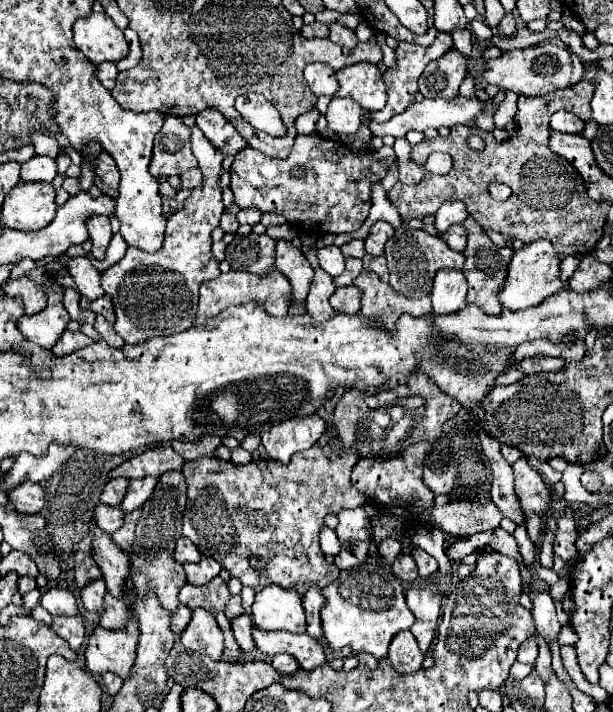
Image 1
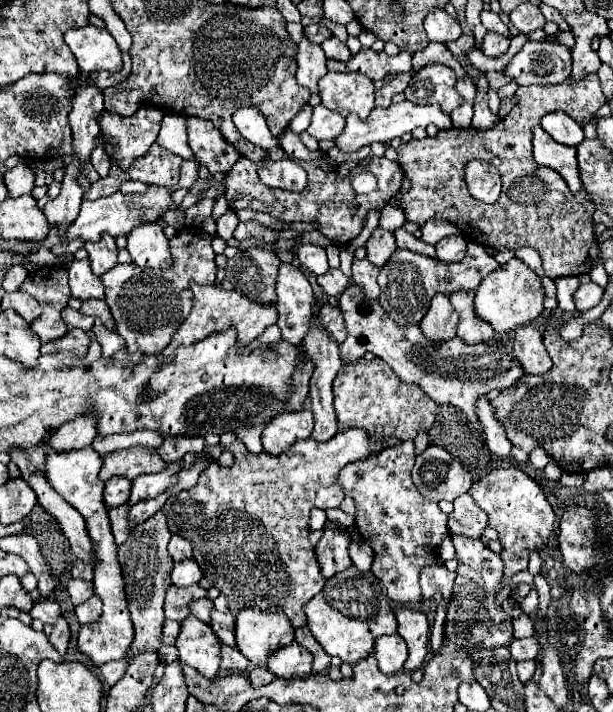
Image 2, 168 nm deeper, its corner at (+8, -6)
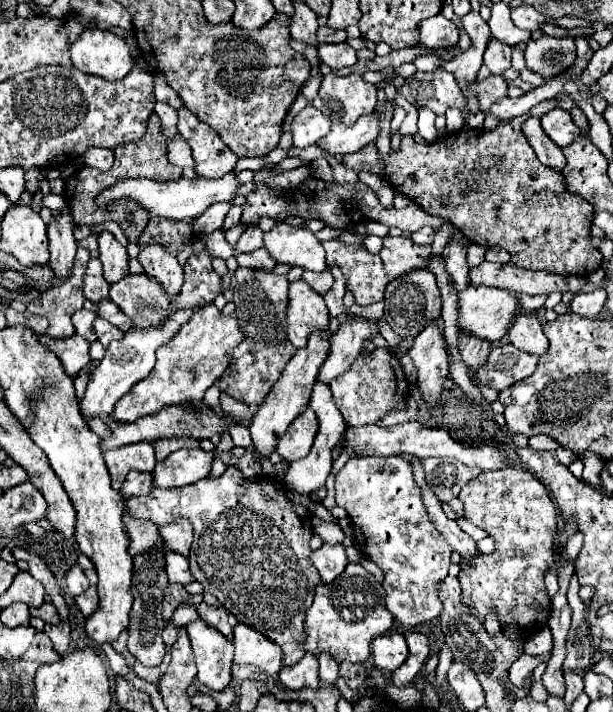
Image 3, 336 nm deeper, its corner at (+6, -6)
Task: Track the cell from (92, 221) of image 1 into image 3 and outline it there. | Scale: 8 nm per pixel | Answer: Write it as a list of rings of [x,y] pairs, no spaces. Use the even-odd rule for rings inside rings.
[[[102,231],[98,235],[98,251],[100,261],[104,267],[104,279],[108,283],[120,281],[124,275],[128,275],[128,253],[126,247],[120,245],[112,233]]]

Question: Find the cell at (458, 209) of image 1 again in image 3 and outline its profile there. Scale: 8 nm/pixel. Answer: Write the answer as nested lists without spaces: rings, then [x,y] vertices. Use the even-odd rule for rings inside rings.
[[[422,227],[420,231],[412,233],[412,241],[414,243],[432,243],[434,241],[434,229],[432,227]]]

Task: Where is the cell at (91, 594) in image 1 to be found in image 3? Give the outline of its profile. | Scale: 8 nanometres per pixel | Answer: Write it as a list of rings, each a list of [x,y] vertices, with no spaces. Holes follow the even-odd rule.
[[[74,565],[74,567],[68,571],[66,581],[68,581],[68,591],[70,591],[74,597],[80,595],[82,591],[86,591],[86,587],[88,587],[88,579],[86,579],[86,575],[82,573],[82,569],[80,569],[78,565]]]

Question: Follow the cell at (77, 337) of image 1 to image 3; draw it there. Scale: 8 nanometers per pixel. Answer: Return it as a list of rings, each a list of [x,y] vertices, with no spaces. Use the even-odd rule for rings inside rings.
[[[74,333],[74,335],[68,337],[68,339],[52,339],[52,337],[46,337],[44,341],[46,341],[46,345],[58,355],[58,359],[60,359],[62,365],[64,365],[64,369],[66,369],[68,375],[72,375],[72,377],[74,377],[82,367],[86,367],[86,365],[90,363],[90,355],[88,355],[90,343],[88,343],[82,335],[78,335],[78,333]]]

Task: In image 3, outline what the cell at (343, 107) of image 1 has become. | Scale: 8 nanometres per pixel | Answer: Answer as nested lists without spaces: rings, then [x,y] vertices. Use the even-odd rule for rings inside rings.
[[[306,105],[292,123],[292,137],[294,137],[294,147],[308,147],[318,143],[324,135],[330,133],[332,119],[322,115],[314,105]]]

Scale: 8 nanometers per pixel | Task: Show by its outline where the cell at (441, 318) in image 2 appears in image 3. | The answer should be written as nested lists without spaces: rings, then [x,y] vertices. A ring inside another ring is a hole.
[[[436,319],[416,335],[410,357],[418,369],[418,387],[424,393],[424,401],[432,407],[440,399],[442,385],[448,377],[448,351]]]

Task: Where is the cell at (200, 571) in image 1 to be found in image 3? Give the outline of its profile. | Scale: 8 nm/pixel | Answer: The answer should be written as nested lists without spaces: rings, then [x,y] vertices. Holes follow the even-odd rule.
[[[174,551],[166,553],[166,573],[170,583],[180,583],[180,585],[188,585],[194,581],[194,577],[190,575],[190,565],[188,565],[188,557],[178,555]]]

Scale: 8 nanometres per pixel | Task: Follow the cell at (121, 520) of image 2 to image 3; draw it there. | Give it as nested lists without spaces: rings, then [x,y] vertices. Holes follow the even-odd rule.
[[[124,511],[122,519],[124,519],[126,533],[130,537],[130,547],[128,547],[130,555],[138,555],[162,541],[162,537],[158,535],[158,527],[154,523],[144,521],[144,519],[134,519],[130,517],[128,511]]]

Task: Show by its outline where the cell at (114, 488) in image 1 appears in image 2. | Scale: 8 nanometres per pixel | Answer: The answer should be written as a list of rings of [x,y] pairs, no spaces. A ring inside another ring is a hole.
[[[116,477],[110,479],[106,483],[106,491],[104,491],[104,501],[108,507],[120,507],[122,503],[126,503],[130,499],[130,489],[132,489],[132,481],[126,477]]]

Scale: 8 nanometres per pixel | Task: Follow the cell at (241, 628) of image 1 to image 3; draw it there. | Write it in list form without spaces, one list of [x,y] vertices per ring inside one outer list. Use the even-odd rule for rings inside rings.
[[[200,603],[198,613],[200,613],[202,621],[206,621],[210,627],[218,629],[226,639],[232,639],[232,631],[238,621],[234,615],[230,615],[230,611],[226,611],[224,607],[210,607],[206,603]]]

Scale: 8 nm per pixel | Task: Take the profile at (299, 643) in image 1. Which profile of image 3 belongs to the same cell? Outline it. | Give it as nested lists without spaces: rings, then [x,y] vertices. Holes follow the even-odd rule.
[[[306,653],[296,665],[280,669],[280,683],[288,689],[302,689],[302,687],[318,687],[318,661],[314,655]]]

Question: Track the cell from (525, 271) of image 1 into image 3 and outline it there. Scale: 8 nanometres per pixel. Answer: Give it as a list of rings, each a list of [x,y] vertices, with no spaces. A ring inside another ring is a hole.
[[[470,285],[464,291],[460,291],[458,297],[460,297],[460,319],[458,319],[460,329],[466,329],[480,339],[500,341],[512,327],[516,315],[522,311],[518,293],[506,291],[506,289],[496,289],[496,287],[486,287],[486,285]]]

